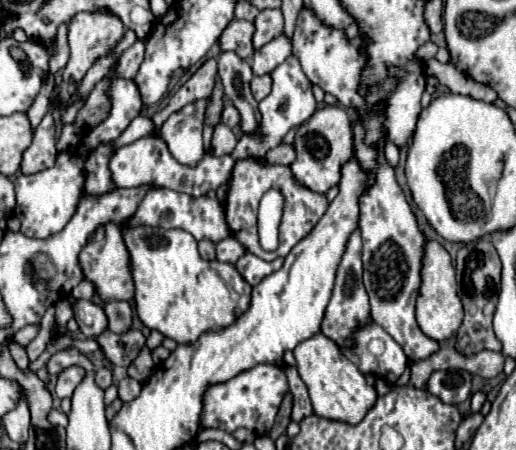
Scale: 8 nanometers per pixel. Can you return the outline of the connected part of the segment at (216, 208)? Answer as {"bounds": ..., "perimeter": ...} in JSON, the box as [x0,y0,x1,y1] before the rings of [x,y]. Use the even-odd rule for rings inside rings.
{"bounds":[130,188,228,244],"perimeter":[[[152,188],[144,200],[140,202],[134,218],[130,224],[148,224],[148,226],[160,226],[160,228],[182,228],[190,232],[196,240],[210,240],[218,244],[220,240],[228,238],[228,224],[224,220],[224,208],[218,200],[212,200],[208,196],[188,196],[182,192],[174,192],[168,188]]]}

